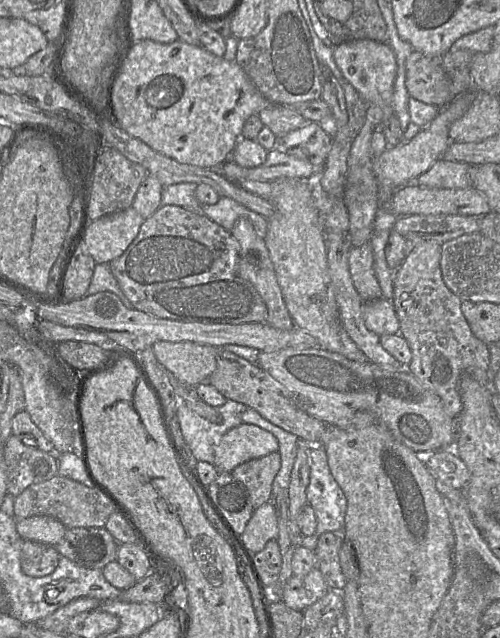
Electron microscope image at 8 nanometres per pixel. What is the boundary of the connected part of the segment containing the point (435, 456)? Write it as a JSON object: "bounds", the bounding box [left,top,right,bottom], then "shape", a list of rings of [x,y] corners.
{"bounds":[424,451,470,494],"shape":[[[436,451],[429,454],[424,463],[436,481],[441,494],[450,489],[463,491],[470,481],[470,473],[459,456],[451,452]]]}

